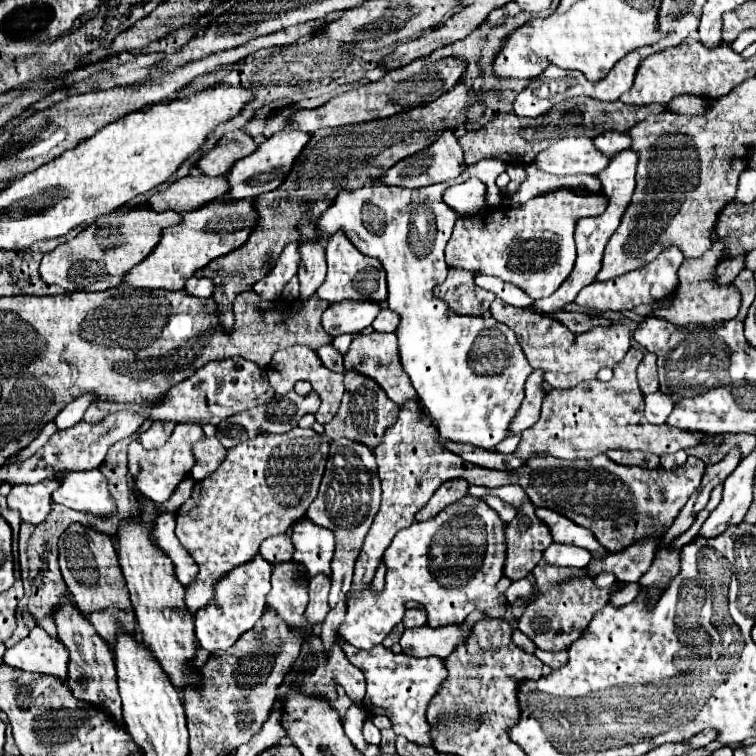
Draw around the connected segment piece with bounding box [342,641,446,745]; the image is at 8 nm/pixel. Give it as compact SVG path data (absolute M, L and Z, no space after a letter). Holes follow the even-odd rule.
M342 643L342 649L352 665L356 665L364 677L366 677L366 711L370 715L386 715L392 721L394 733L404 735L412 743L418 745L430 745L430 725L426 723L426 705L434 697L446 679L446 667L442 659L426 657L426 659L414 659L404 653L396 655L384 645L372 647L368 651L356 649L350 643ZM406 693L410 693L406 697ZM418 693L418 695L412 695Z

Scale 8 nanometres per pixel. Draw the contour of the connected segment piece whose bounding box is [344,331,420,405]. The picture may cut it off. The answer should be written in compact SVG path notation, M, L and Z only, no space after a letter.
M374 331L370 335L356 335L348 353L344 355L344 365L346 365L346 369L360 367L360 375L368 375L370 379L374 379L394 403L398 403L398 405L404 405L406 401L420 403L408 375L404 373L404 369L400 365L398 345L396 345L396 335L394 333L376 333Z

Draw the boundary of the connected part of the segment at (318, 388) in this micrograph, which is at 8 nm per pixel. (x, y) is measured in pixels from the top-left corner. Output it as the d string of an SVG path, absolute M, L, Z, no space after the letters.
M294 345L294 347L286 347L286 349L278 351L278 353L272 357L272 361L270 361L270 365L268 365L266 371L268 371L270 385L272 385L272 389L274 389L276 393L286 393L288 389L294 387L296 381L308 381L308 383L312 385L312 389L320 395L320 401L322 401L320 409L318 409L316 415L314 415L318 423L328 423L328 421L334 417L334 411L338 411L338 403L340 403L340 399L342 399L342 395L344 395L344 375L326 369L326 367L320 363L318 355L316 355L310 347Z

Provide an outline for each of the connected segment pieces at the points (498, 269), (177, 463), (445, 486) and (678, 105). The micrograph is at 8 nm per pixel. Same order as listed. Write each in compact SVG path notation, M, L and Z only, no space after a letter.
M554 191L532 197L520 207L488 209L478 215L458 215L454 233L446 245L448 267L494 275L522 287L532 299L552 295L570 275L576 249L574 229L582 217L596 217L606 211L602 195L578 197L572 191Z
M180 423L176 425L172 437L168 443L164 443L158 449L144 449L138 441L130 443L128 447L128 469L130 473L136 477L136 489L152 499L154 503L164 503L170 499L170 495L176 491L178 483L190 473L192 465L194 465L194 455L192 455L192 445L196 441L204 439L202 427L194 427L190 423Z
M452 479L442 483L438 491L432 495L432 499L426 503L426 507L422 507L416 513L416 521L428 521L436 517L444 507L460 501L464 495L468 495L468 483L464 479Z
M680 95L666 105L666 111L678 115L700 115L702 111L706 111L706 107L710 107L706 99L698 99L694 95Z

